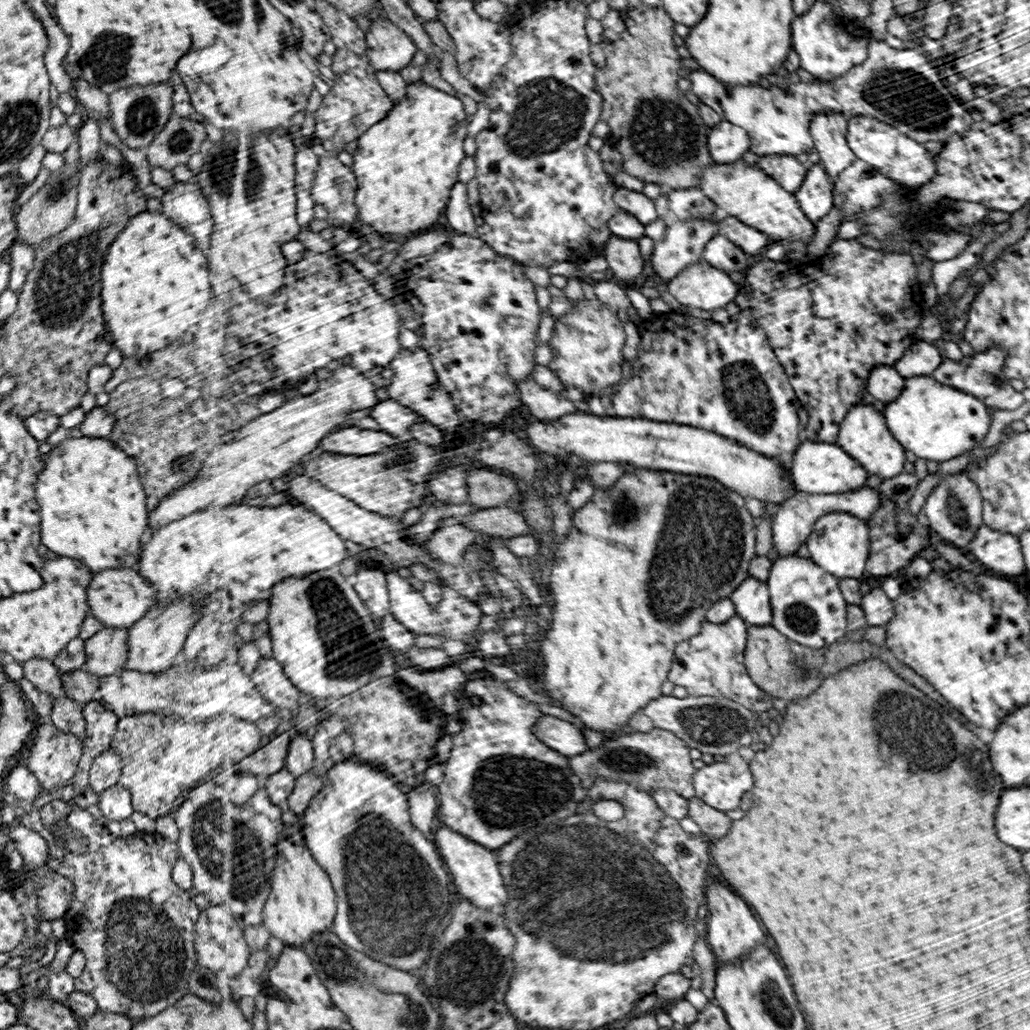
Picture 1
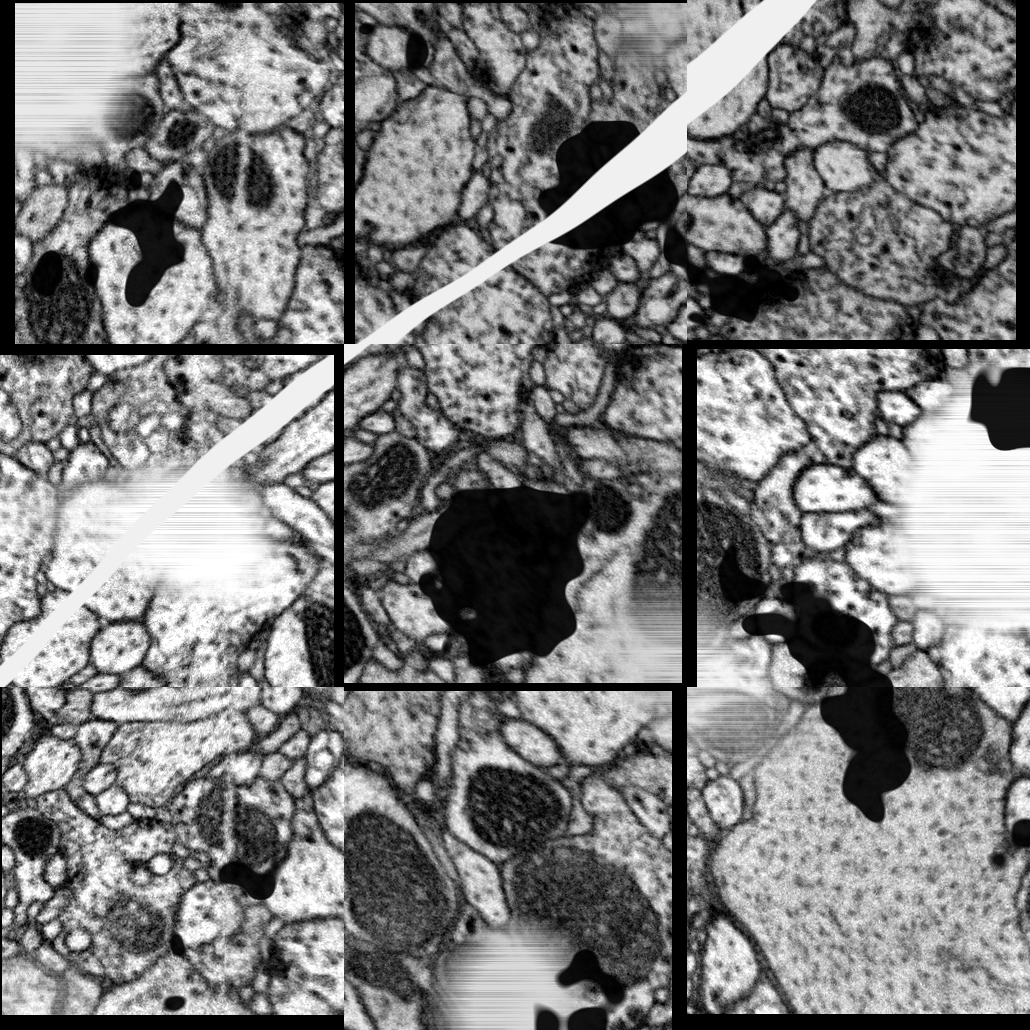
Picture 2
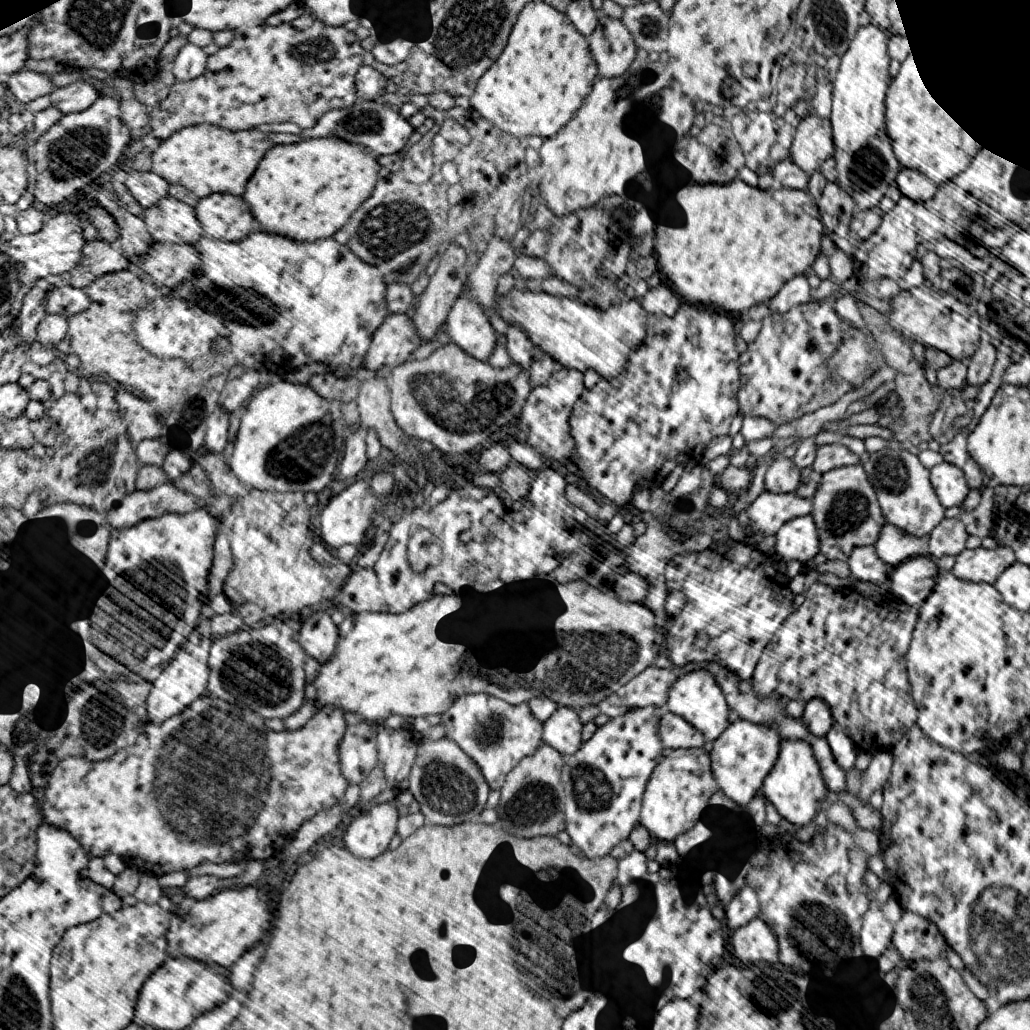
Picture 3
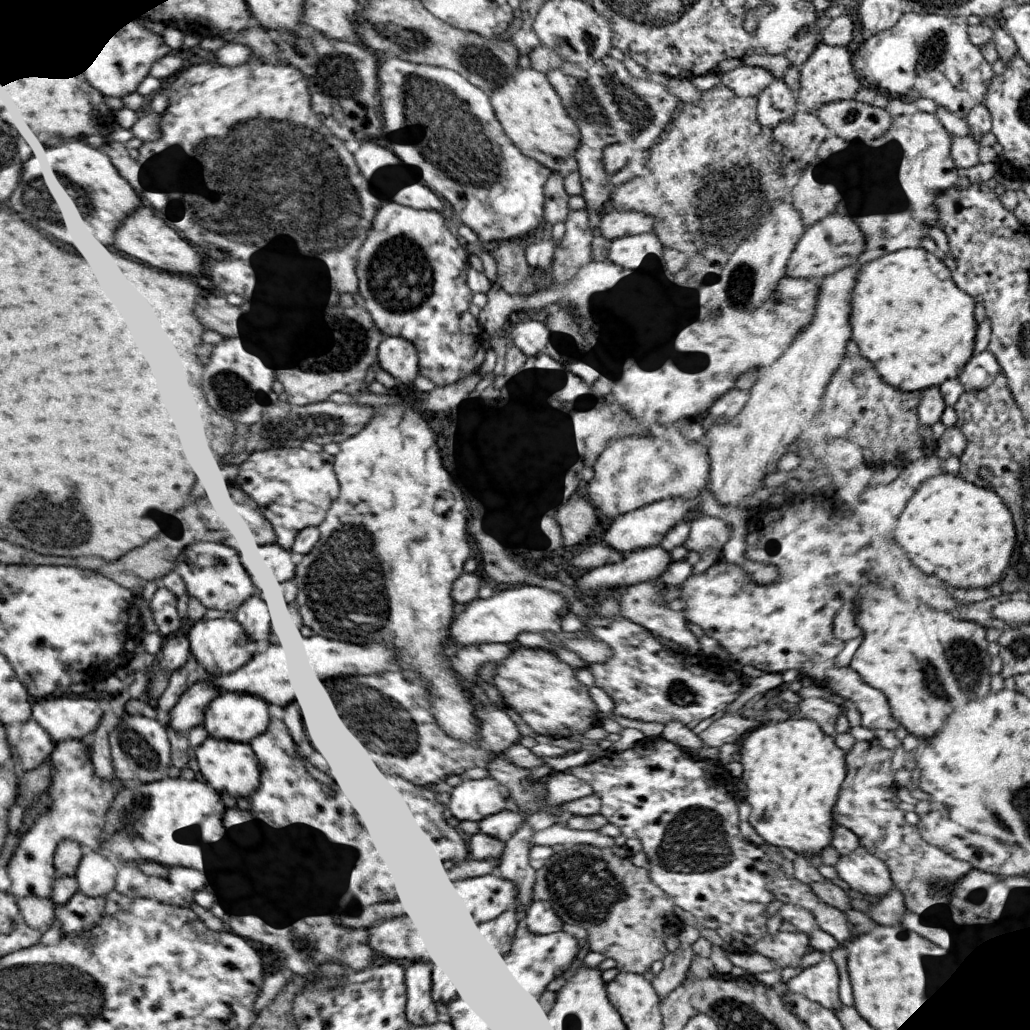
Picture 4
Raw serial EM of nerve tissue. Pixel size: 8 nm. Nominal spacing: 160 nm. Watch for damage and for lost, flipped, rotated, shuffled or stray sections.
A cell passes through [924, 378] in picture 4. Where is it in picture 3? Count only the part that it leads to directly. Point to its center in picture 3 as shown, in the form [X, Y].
[305, 189]

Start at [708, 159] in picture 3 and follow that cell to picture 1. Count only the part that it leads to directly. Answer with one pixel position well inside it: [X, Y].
[336, 187]

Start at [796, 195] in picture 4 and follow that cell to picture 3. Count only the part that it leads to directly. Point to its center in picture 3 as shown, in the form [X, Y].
[170, 220]

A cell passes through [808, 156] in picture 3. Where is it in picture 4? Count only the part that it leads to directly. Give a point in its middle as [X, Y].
[862, 873]

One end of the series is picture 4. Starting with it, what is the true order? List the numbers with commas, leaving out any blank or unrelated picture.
4, 1, 2, 3

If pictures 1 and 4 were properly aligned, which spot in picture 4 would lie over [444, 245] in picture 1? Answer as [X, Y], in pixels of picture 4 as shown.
[720, 723]

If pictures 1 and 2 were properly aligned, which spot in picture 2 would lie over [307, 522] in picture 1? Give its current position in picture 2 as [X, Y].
[301, 546]

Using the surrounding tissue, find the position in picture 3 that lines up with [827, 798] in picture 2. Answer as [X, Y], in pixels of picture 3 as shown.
[451, 907]

